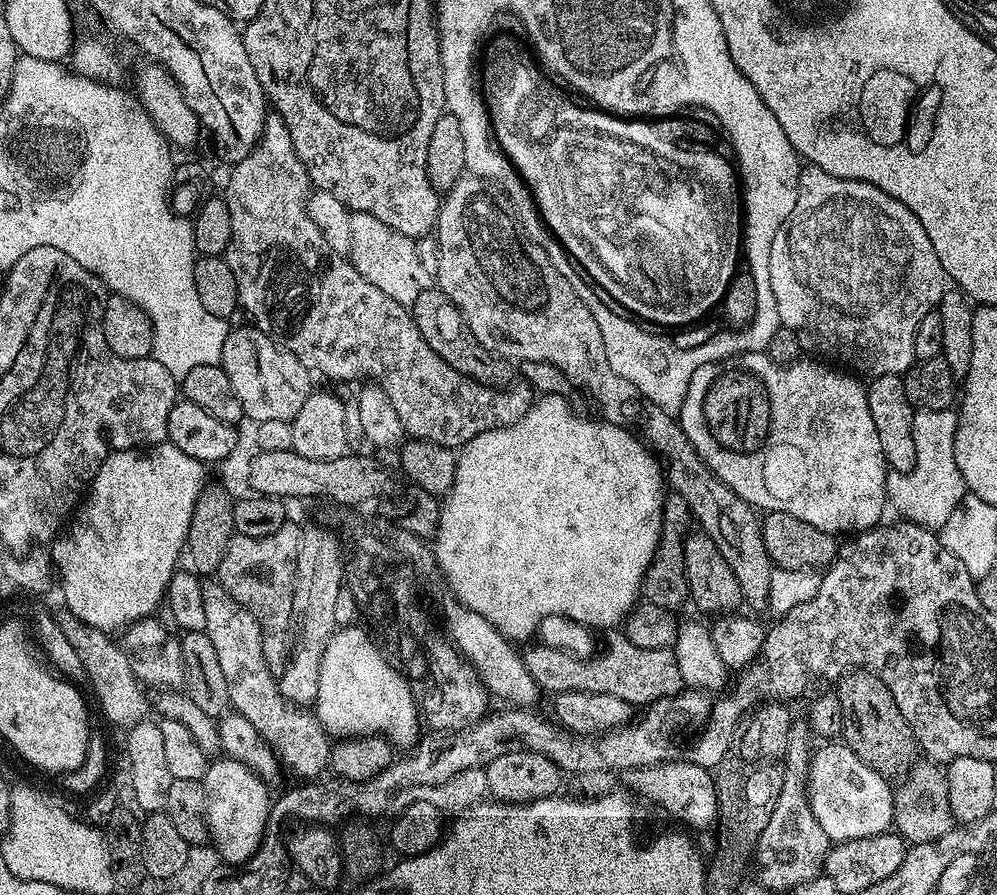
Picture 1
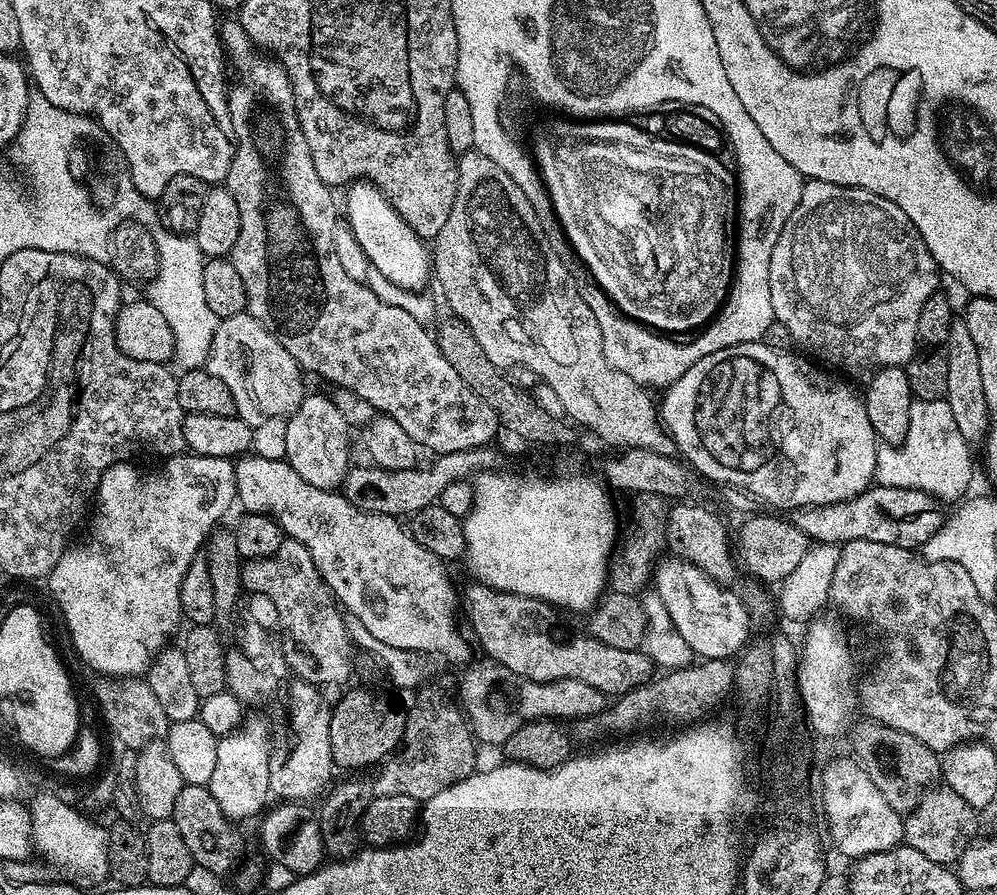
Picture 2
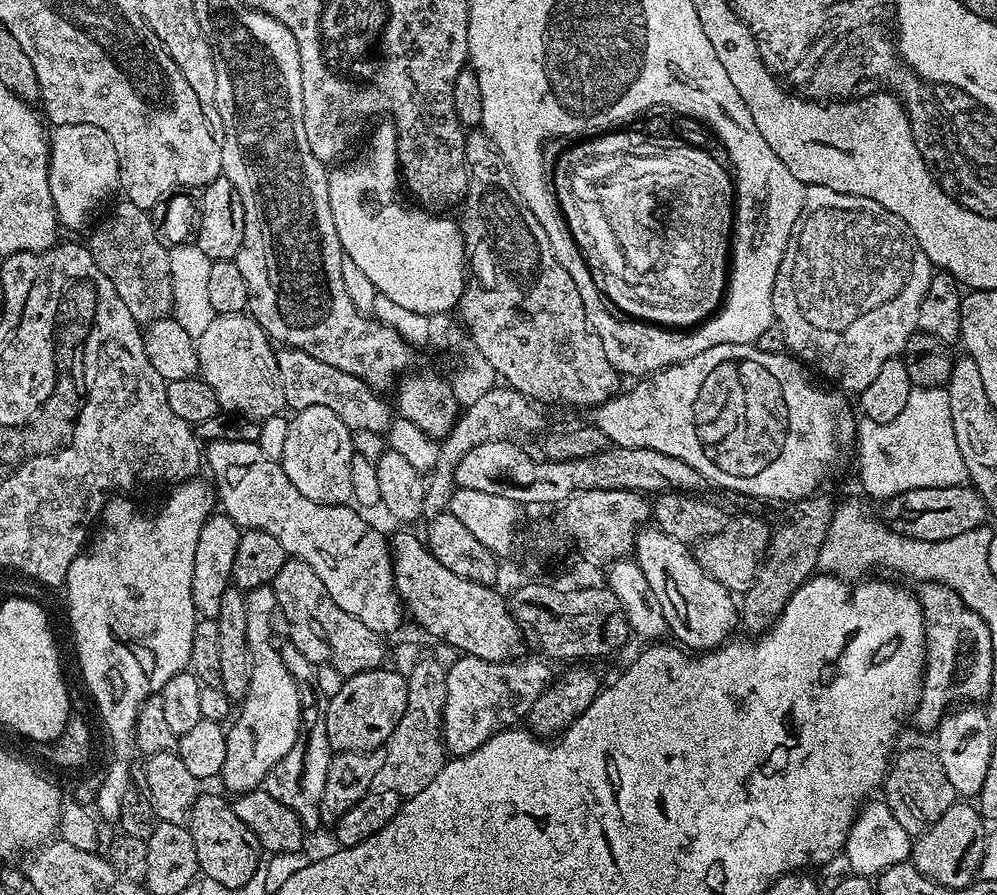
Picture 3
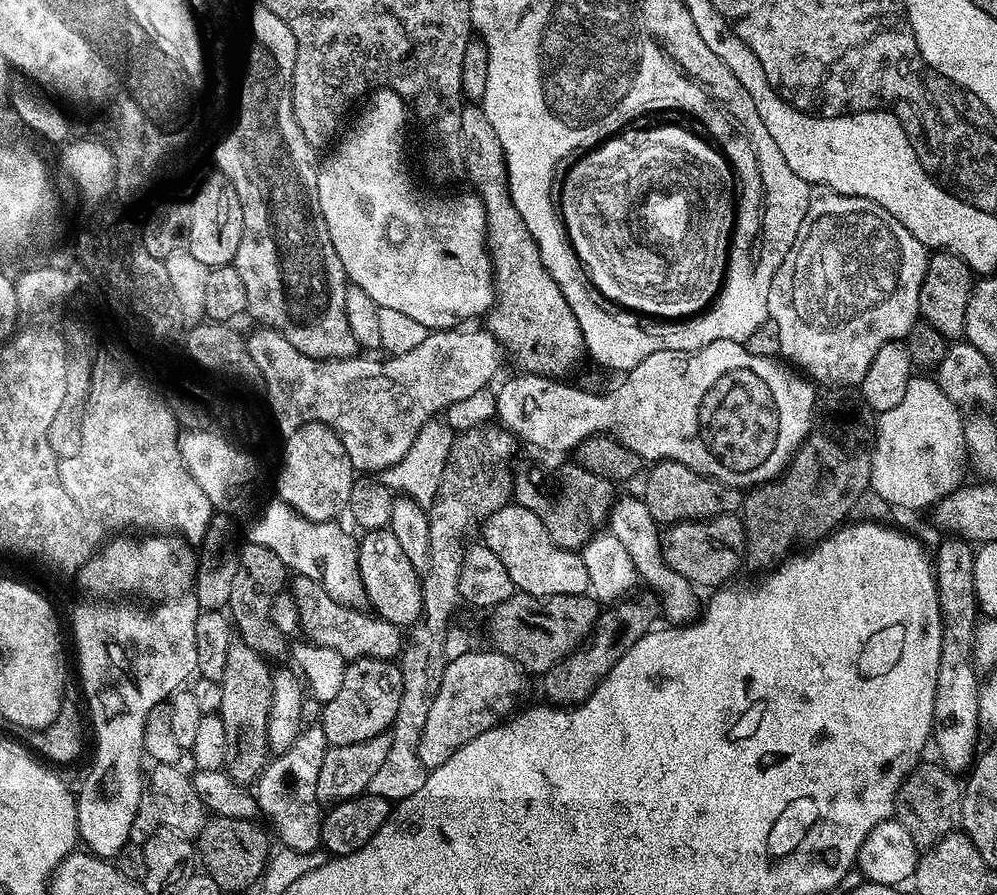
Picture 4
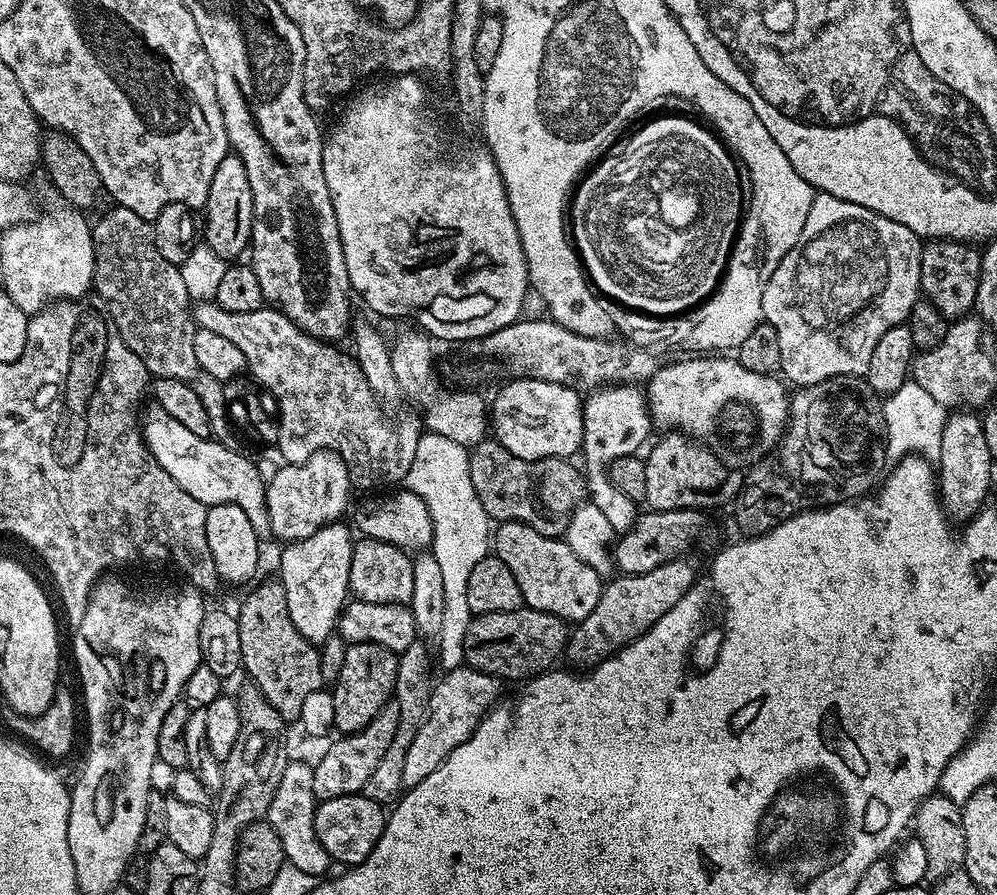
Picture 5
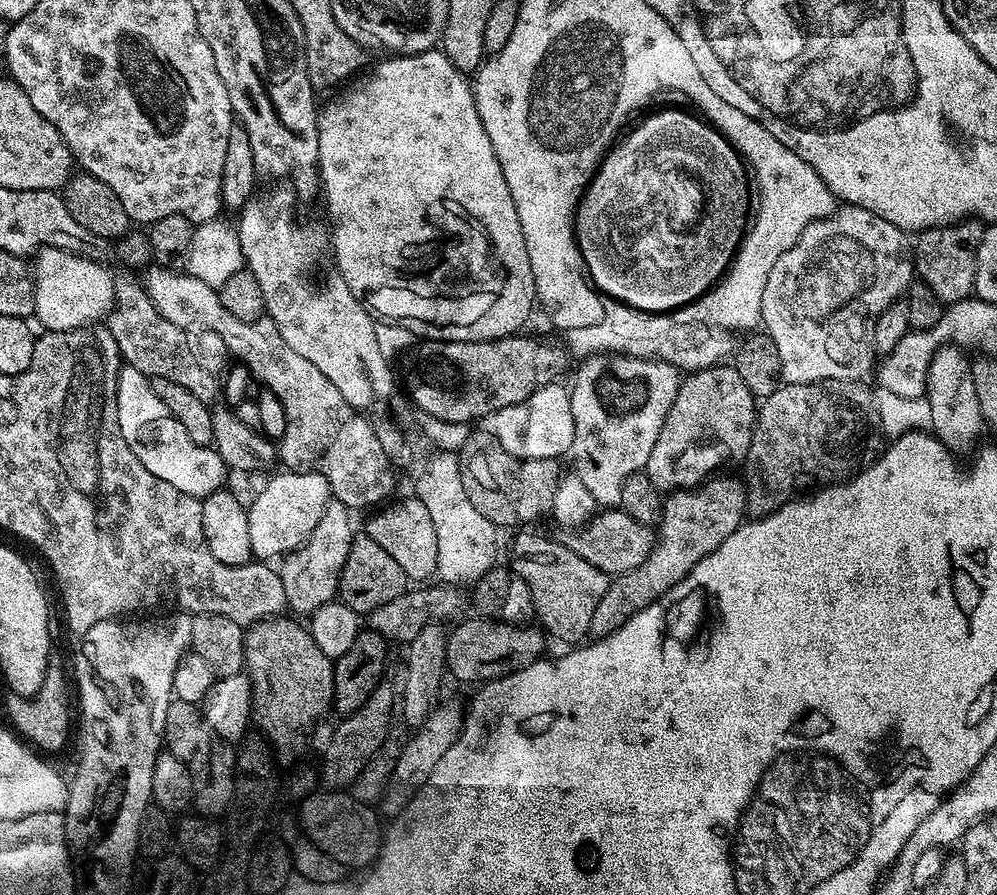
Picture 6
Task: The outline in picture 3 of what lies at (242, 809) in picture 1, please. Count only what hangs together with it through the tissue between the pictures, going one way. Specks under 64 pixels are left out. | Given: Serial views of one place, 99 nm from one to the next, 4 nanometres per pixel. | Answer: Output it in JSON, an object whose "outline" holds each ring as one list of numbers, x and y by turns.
{"outline":[[264,585,262,587,254,587,247,591,244,597,246,602,246,646,250,650,250,662,252,663,252,673,250,674,250,686,248,687,248,693,244,695,242,703,239,705,240,717,236,721,231,721,230,727,227,729,228,737,226,738,226,762,222,762,222,770,219,774,219,779,224,780,224,784,229,788,233,794,241,794,245,792,254,791,259,789,263,785,264,779,268,777,268,771,273,768,278,762,282,762,286,758,286,754,290,754,290,750,301,739,302,728,300,732,300,688,296,685,296,680,292,677,292,672,288,669,288,664,284,661,284,656,278,649,272,645,272,615,277,615,278,605,276,602,276,595,273,592,271,585]]}

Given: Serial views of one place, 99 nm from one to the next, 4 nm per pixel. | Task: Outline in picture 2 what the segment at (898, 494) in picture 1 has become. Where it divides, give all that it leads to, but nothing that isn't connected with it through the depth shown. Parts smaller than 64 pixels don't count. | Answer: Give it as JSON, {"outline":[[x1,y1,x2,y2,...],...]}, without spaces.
{"outline":[[913,399,910,406,910,430,906,430,906,438,898,445,884,444,876,450,876,478,879,486,894,486,895,488,909,488,922,490,934,499,947,502,960,502,969,495,968,487,972,484,972,452,970,443,963,438,954,422,953,411,946,400,918,400]]}

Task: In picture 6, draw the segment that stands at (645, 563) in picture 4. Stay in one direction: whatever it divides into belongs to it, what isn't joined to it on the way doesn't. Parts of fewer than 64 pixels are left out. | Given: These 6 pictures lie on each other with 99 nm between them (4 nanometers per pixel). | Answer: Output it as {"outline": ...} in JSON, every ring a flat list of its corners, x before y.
{"outline":[[592,354,581,364,584,365,570,383,574,414,574,442,570,457,576,463,575,476,590,494,594,494,597,505,612,510,622,498,623,483,635,472,647,469,650,450,654,450,654,442,658,442,658,430,662,430,662,422,680,389,682,376,673,364,648,360,644,356]]}

